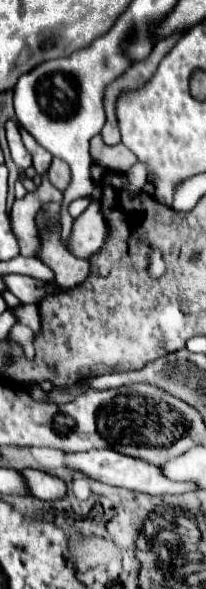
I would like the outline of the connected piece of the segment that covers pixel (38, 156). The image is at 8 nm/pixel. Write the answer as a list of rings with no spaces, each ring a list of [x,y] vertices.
[[[19,127],[19,131],[21,131],[21,137],[23,137],[23,143],[25,143],[27,151],[29,151],[31,157],[33,157],[33,167],[37,169],[39,175],[43,175],[43,173],[49,169],[49,163],[51,163],[53,155],[49,155],[49,151],[45,151],[45,149],[33,139],[33,135],[29,135],[29,131],[25,131],[25,127]]]

